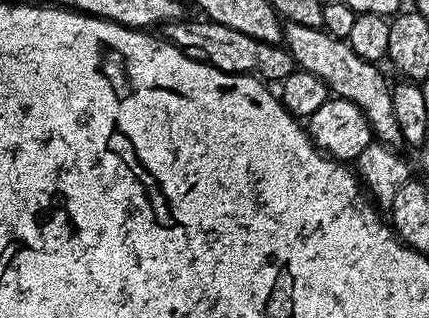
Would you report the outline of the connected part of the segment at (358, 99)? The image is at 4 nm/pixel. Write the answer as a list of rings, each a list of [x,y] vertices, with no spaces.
[[[291,23],[283,26],[283,44],[299,68],[318,75],[328,87],[329,94],[350,99],[366,115],[372,128],[372,136],[377,142],[393,147],[404,145],[404,136],[398,127],[398,118],[394,116],[392,85],[384,78],[381,66],[375,61],[367,61],[358,55],[342,37],[332,37],[328,30],[311,29]]]

